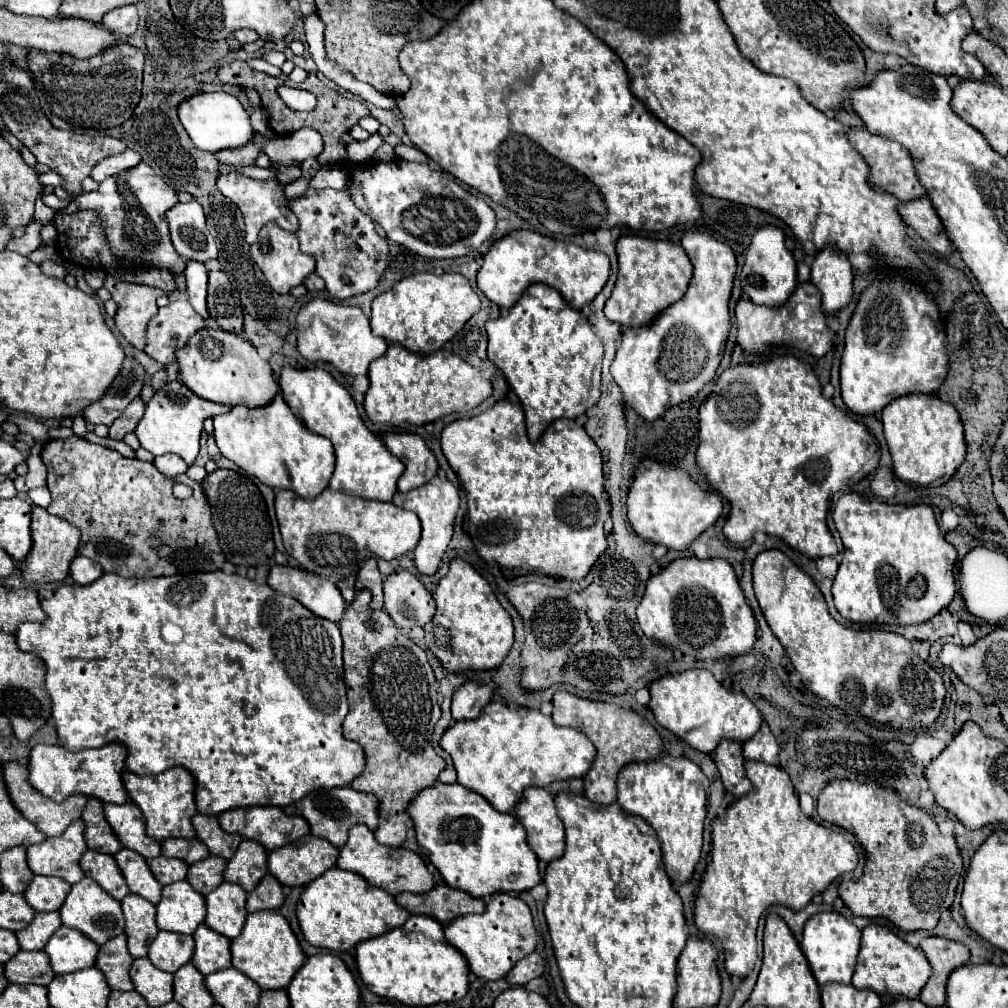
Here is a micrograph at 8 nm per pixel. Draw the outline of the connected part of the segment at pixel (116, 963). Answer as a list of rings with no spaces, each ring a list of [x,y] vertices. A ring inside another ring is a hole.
[[[120,934],[100,946],[94,966],[106,976],[106,982],[112,990],[128,992],[128,990],[134,990],[132,980],[128,976],[130,964],[132,964],[132,956],[128,954],[128,948],[126,948],[126,936]]]

